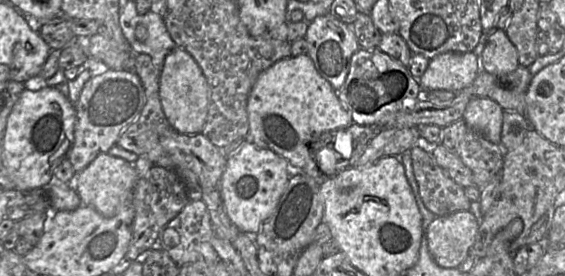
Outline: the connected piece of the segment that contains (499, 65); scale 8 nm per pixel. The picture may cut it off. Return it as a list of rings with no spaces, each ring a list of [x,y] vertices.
[[[505,30],[490,31],[480,60],[480,70],[500,75],[513,72],[518,66],[517,49]]]

